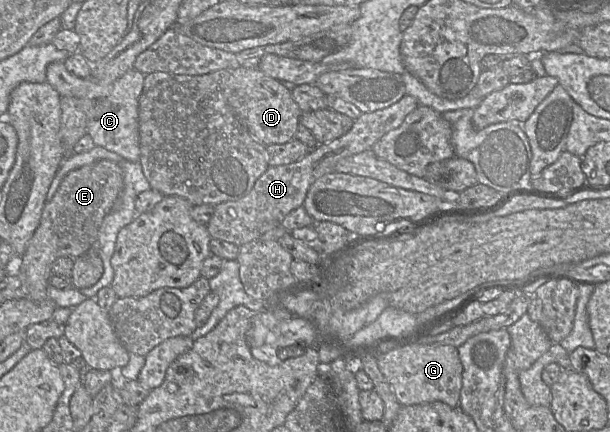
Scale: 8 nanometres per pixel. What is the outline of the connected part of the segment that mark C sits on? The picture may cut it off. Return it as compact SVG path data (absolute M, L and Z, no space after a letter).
M53 62L46 69L47 82L60 97L74 97L82 102L87 118L87 133L95 146L118 154L122 158L138 162L140 156L138 102L145 75L134 67L109 84L100 84L92 78L79 78L70 73L63 62Z

